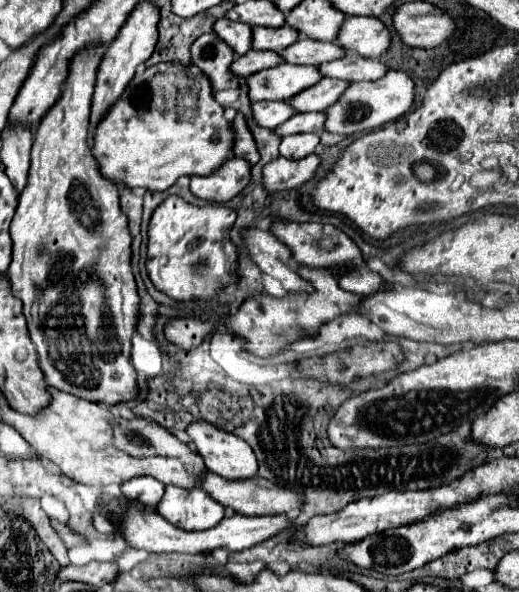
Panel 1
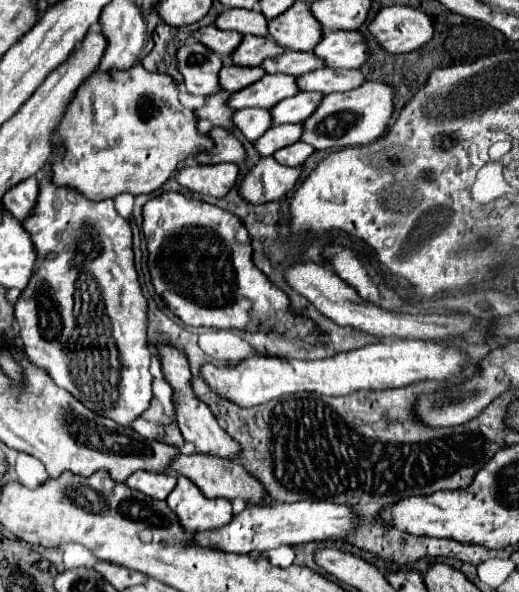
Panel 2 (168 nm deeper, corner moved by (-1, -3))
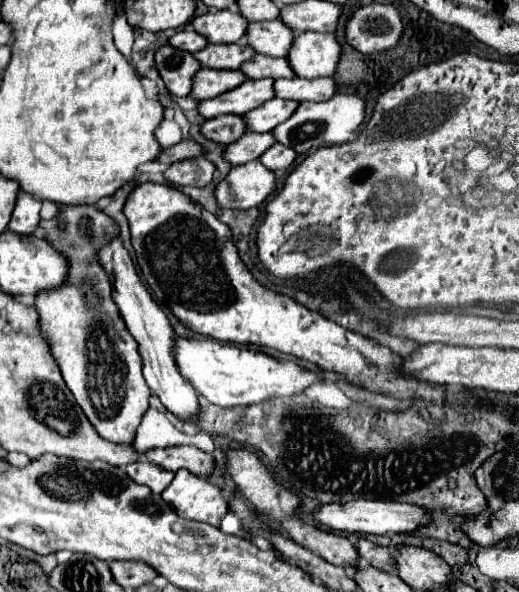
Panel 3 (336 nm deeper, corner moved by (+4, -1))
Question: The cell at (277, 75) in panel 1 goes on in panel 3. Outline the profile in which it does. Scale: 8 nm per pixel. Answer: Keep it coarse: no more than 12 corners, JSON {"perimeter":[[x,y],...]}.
{"perimeter":[[246,79],[200,101],[206,119],[246,115],[274,97],[274,79]]}

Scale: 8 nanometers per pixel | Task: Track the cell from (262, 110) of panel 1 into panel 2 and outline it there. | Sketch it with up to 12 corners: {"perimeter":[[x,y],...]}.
{"perimeter":[[267,109],[233,113],[233,127],[257,141],[271,127]]}

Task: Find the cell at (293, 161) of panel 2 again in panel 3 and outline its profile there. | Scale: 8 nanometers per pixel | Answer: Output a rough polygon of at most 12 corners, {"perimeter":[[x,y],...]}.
{"perimeter":[[280,143],[260,157],[272,171],[288,169],[296,151]]}

